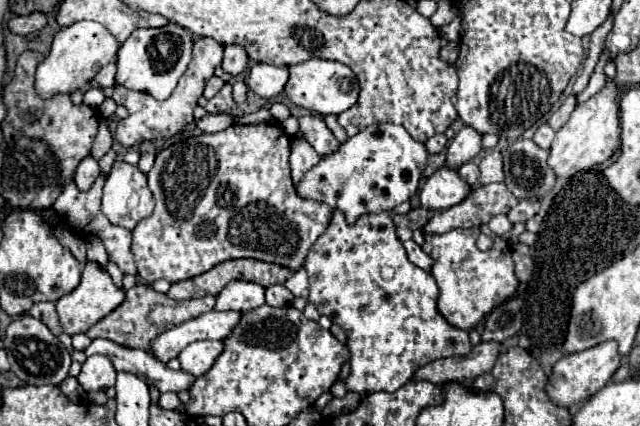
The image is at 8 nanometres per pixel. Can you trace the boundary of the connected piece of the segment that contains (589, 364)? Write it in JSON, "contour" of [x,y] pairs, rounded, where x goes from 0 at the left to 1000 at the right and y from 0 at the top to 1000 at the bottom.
{"contour":[[[948,800],[948,805],[933,810],[933,815],[883,833],[880,843],[873,843],[867,852],[852,918],[855,918],[855,927],[864,946],[892,960],[895,951],[905,951],[905,946],[917,941],[936,913],[942,913],[955,894],[955,885],[958,885],[958,876],[967,857],[970,857],[970,838],[964,829],[964,805],[961,800]]]}

